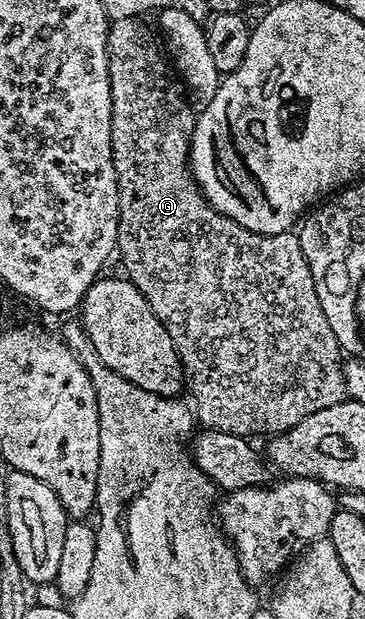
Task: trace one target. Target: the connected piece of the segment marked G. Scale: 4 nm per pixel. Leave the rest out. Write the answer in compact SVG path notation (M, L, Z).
M131 16L112 20L108 30L108 65L112 82L112 161L118 182L120 195L120 239L119 251L124 251L124 268L127 279L150 302L154 314L166 326L166 334L174 342L176 352L180 355L180 363L184 365L184 373L190 377L190 392L196 399L194 416L200 420L205 429L222 431L247 438L255 438L265 428L268 434L289 432L310 414L318 410L326 410L330 406L340 404L348 395L347 384L344 381L345 357L338 338L334 338L334 330L330 330L330 322L326 322L326 314L322 314L322 302L318 302L318 290L314 286L314 278L306 258L302 254L299 235L289 230L282 234L267 236L254 230L246 230L229 216L212 208L204 191L200 189L192 174L190 157L192 155L192 140L195 138L197 109L190 103L186 89L178 79L165 49L152 37L148 29L147 19Z

